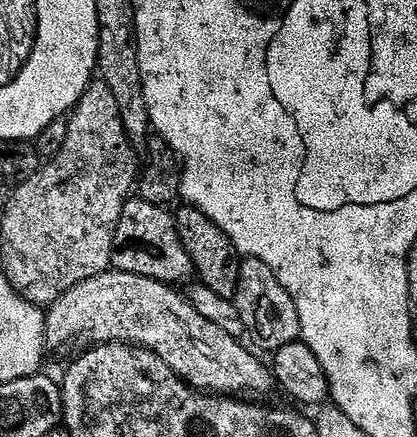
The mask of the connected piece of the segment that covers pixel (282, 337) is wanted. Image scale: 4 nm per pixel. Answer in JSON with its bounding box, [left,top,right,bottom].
[236,257,302,351]

